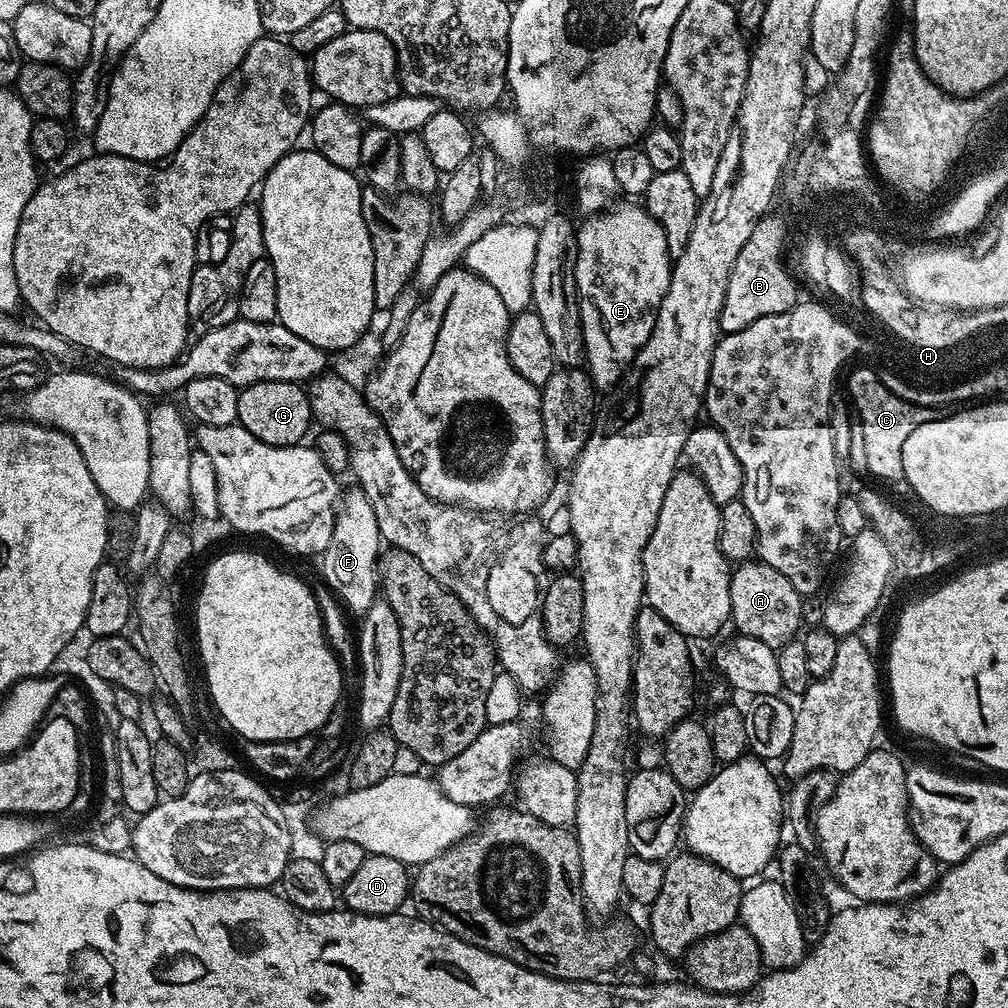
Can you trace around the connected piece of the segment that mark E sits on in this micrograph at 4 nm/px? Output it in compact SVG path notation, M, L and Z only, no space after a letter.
M639 203L619 204L589 215L576 234L576 294L580 302L580 325L584 328L586 364L588 360L586 376L597 389L615 389L623 381L628 365L652 337L656 311L672 281L673 261L663 228Z

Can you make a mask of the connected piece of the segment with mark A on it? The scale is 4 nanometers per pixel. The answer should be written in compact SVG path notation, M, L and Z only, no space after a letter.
M756 558L737 563L731 569L730 577L730 620L733 625L736 623L735 631L739 635L758 638L758 642L766 642L766 646L777 650L797 639L802 628L802 595L790 586L786 577L778 574L774 566Z

